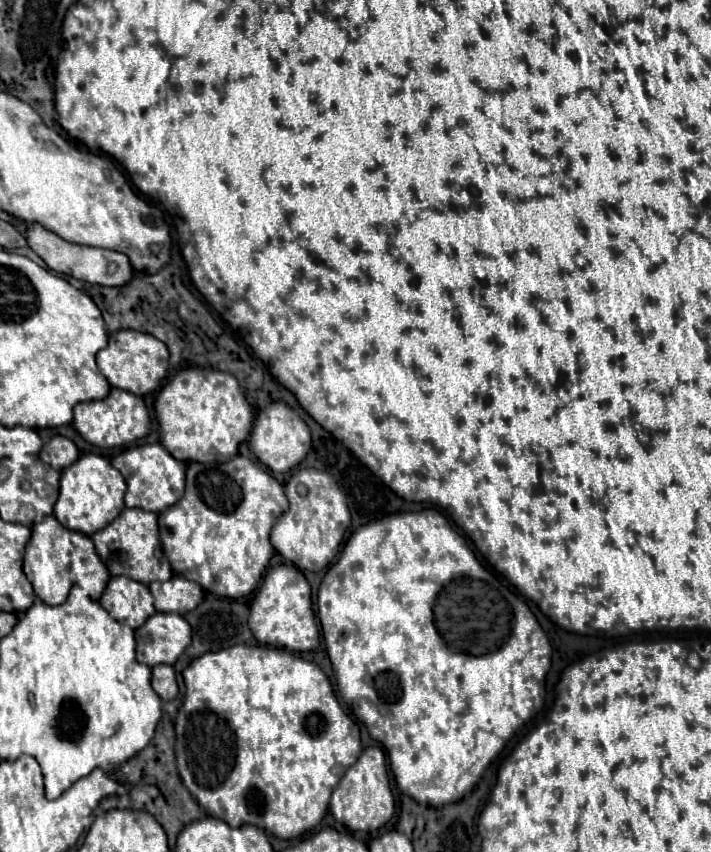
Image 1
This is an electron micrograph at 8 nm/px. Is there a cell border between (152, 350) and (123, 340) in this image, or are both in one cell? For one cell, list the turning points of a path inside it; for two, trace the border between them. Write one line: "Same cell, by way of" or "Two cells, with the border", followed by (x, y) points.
Same cell, by way of (151, 348)

